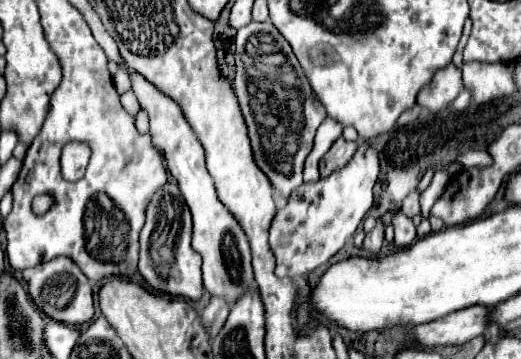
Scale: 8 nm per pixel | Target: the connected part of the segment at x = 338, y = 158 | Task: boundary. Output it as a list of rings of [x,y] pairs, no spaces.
[[[338,138],[334,142],[334,146],[326,152],[326,156],[320,160],[320,176],[326,178],[334,170],[340,170],[344,164],[348,164],[352,154],[356,152],[356,146],[358,146],[356,142],[348,142],[344,138]]]

